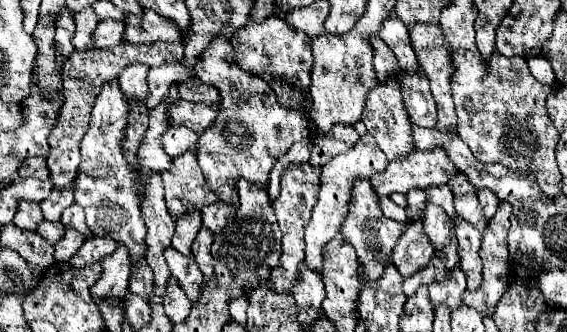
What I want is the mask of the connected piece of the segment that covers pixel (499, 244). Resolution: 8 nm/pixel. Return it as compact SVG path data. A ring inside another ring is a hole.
M506 201L499 203L499 209L497 213L493 215L493 219L489 221L487 229L483 231L483 241L481 241L481 259L483 259L483 283L479 289L475 291L465 291L461 295L463 299L463 305L467 307L473 307L477 309L481 315L491 315L493 313L493 307L497 305L497 301L501 299L501 295L507 291L507 277L509 277L509 249L507 249L507 231L510 228L510 215L512 212L512 206Z

